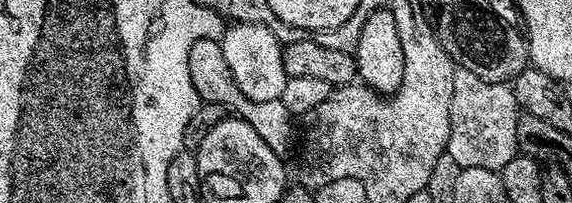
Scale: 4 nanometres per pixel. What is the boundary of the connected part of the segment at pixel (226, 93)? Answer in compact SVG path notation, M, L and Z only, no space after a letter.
M220 40L195 42L195 46L191 46L191 54L187 58L187 70L191 74L191 86L195 86L201 101L206 104L224 104L232 111L234 108L237 111L234 113L251 126L255 126L255 130L263 138L263 142L267 142L267 146L271 146L271 150L275 150L279 154L285 154L285 151L292 146L294 116L287 110L287 106L283 106L281 99L271 102L254 102L242 94L239 86L235 86L235 78L227 66L227 58L223 58Z

